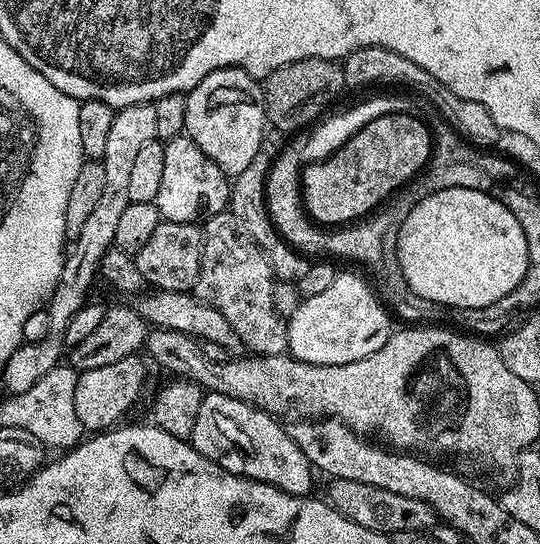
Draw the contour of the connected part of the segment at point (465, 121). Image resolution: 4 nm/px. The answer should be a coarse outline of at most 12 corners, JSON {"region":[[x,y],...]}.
{"region":[[383,47],[344,58],[345,84],[410,85],[473,147],[503,130],[483,103],[455,95]]}

